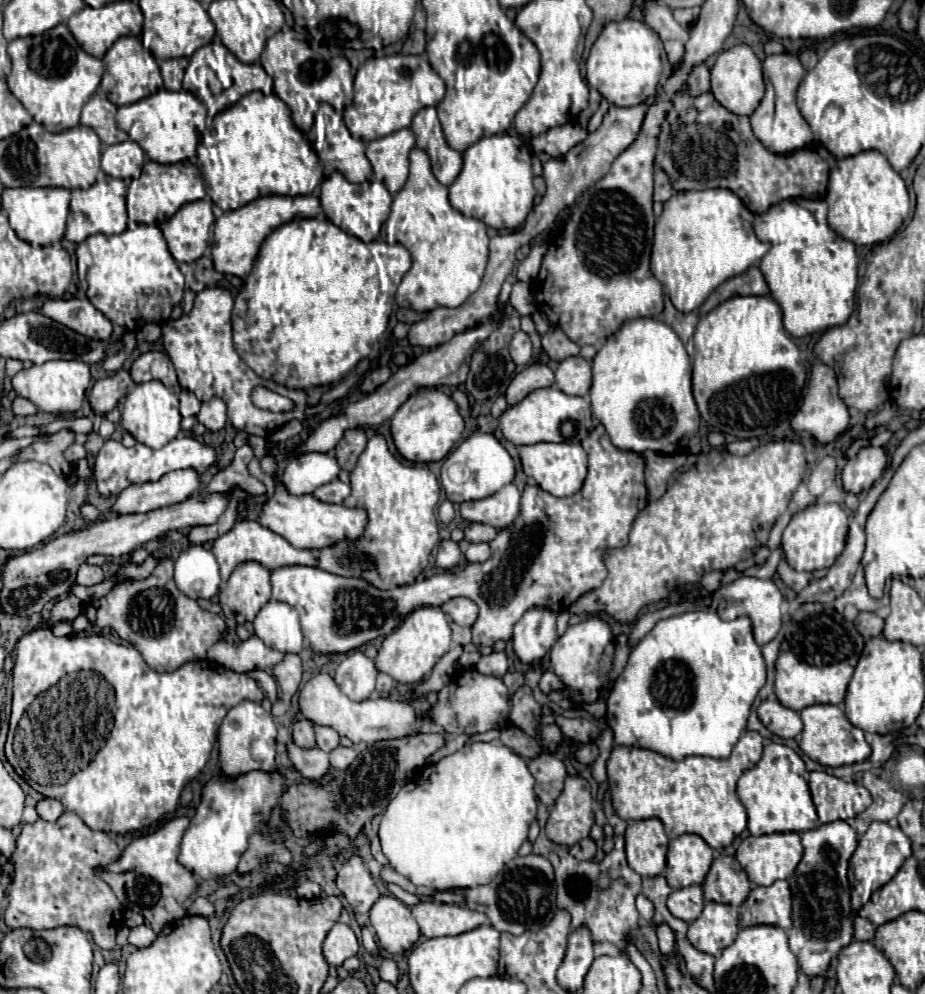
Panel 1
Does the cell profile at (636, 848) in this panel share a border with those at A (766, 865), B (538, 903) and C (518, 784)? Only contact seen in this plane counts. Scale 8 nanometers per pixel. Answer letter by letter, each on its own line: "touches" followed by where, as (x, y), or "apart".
A: apart
B: apart
C: apart

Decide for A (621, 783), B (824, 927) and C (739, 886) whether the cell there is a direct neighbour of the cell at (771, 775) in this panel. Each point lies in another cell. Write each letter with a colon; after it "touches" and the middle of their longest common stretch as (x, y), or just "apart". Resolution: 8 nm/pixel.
A: touches (736, 789)
B: touches (809, 830)
C: apart

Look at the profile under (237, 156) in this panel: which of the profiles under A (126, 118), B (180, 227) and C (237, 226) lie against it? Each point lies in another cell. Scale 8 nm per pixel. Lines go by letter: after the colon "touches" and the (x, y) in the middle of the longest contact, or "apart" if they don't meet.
A: touches (197, 146)
B: touches (210, 201)
C: touches (265, 196)

